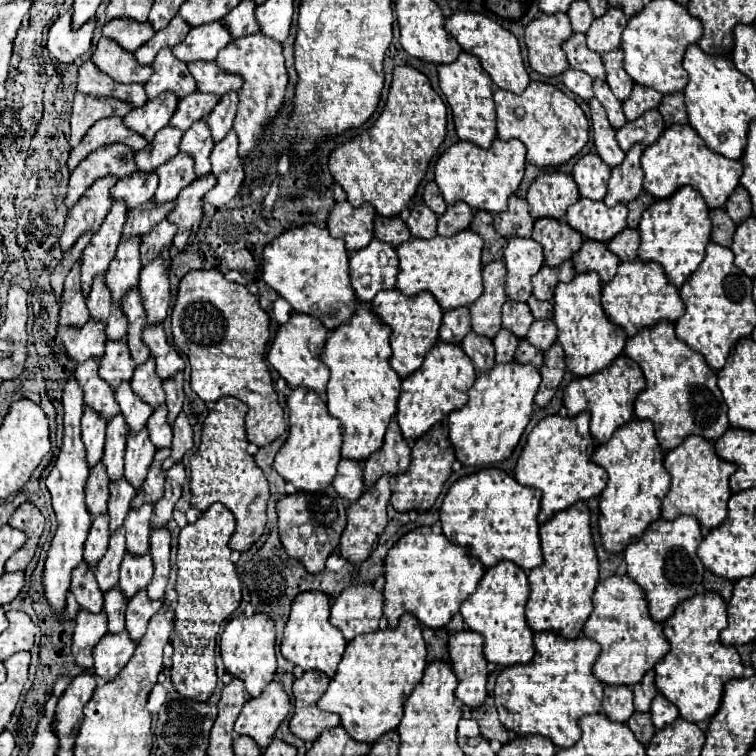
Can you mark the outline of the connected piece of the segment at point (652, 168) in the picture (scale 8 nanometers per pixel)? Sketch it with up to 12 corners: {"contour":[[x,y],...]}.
{"contour":[[670,125],[642,153],[644,191],[656,199],[698,189],[724,207],[742,161]]}

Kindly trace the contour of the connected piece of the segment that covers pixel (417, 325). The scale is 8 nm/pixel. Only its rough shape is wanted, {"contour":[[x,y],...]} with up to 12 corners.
{"contour":[[380,291],[392,369],[404,379],[438,339],[442,309],[424,291]]}

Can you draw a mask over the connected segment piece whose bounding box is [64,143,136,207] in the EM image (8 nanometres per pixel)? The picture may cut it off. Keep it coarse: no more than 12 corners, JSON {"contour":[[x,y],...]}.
{"contour":[[100,147],[70,173],[66,207],[98,179],[136,171],[128,147]]}

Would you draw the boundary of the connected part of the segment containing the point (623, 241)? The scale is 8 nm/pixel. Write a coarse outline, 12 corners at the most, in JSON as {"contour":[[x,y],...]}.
{"contour":[[626,227],[608,241],[622,261],[636,259],[640,233]]}

